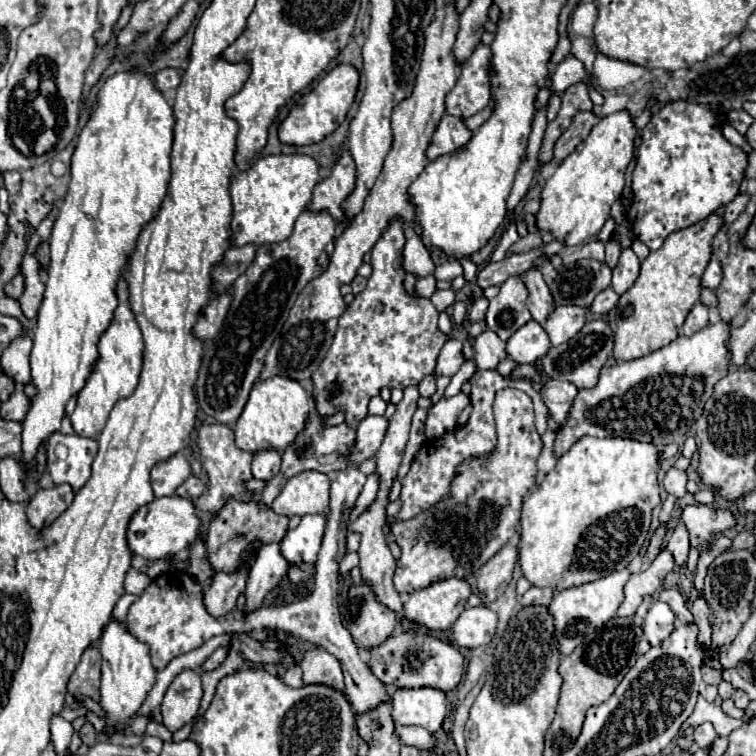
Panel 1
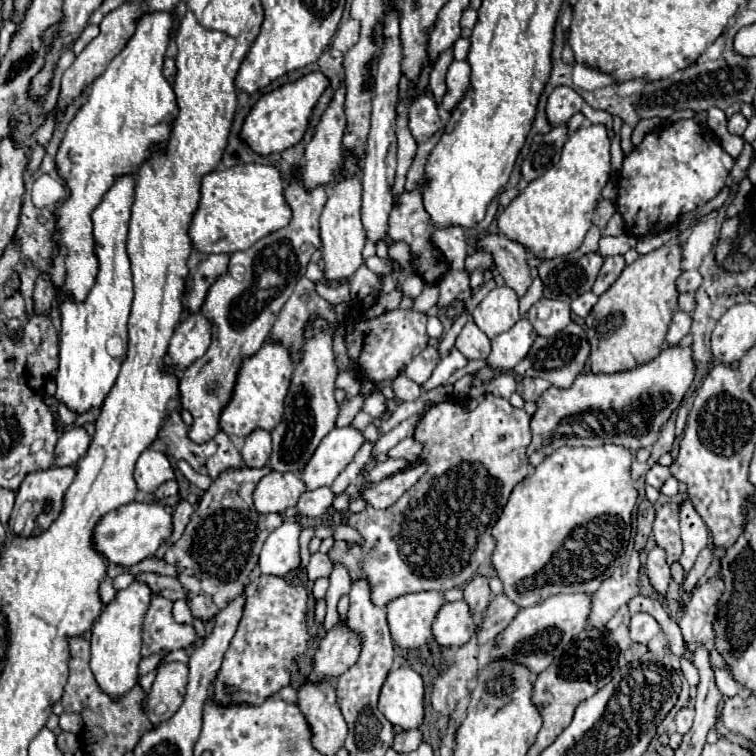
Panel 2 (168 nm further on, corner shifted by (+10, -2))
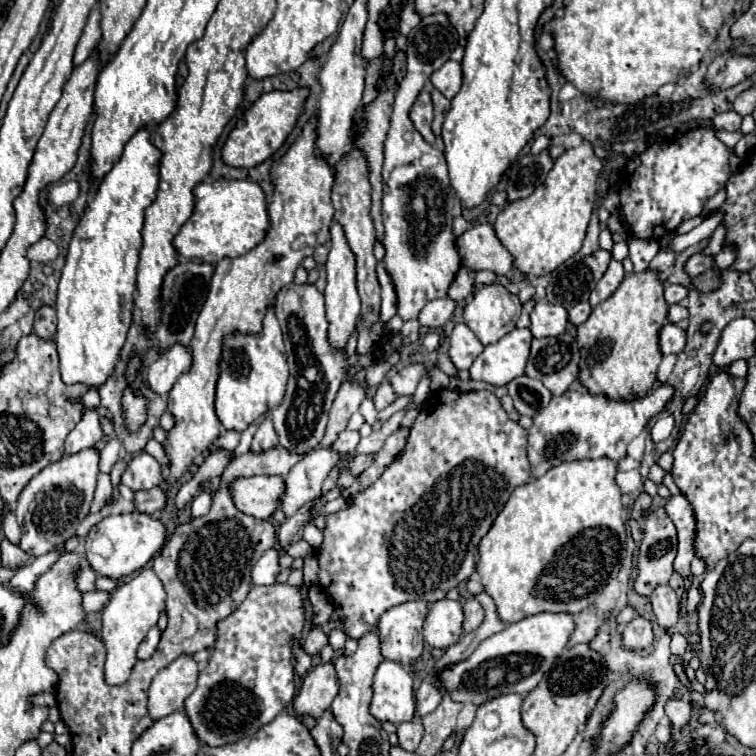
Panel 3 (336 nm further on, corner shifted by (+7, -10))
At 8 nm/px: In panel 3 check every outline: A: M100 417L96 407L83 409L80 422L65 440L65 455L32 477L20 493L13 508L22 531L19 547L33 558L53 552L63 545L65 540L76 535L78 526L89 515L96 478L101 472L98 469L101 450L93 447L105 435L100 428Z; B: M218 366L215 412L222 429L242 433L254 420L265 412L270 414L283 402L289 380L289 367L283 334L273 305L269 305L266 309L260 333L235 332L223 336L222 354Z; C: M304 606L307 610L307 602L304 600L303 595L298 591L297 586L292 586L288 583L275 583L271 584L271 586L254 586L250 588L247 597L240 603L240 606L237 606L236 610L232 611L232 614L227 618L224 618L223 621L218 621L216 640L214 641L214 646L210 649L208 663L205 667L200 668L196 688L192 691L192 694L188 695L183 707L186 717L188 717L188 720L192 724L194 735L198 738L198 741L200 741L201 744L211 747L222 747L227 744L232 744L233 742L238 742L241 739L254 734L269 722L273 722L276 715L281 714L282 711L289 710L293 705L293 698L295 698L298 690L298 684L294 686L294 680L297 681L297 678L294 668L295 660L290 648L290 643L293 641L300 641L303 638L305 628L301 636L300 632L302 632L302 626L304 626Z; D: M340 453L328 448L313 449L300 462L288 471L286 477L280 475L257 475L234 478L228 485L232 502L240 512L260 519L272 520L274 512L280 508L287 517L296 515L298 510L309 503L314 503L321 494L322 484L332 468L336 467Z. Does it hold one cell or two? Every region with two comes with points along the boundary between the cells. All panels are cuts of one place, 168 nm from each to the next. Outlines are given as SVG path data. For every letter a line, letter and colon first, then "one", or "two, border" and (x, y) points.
A: two, border (92, 447), (78, 451), (65, 455)
B: one
C: one
D: two, border (284, 477), (284, 487), (278, 501), (279, 507)

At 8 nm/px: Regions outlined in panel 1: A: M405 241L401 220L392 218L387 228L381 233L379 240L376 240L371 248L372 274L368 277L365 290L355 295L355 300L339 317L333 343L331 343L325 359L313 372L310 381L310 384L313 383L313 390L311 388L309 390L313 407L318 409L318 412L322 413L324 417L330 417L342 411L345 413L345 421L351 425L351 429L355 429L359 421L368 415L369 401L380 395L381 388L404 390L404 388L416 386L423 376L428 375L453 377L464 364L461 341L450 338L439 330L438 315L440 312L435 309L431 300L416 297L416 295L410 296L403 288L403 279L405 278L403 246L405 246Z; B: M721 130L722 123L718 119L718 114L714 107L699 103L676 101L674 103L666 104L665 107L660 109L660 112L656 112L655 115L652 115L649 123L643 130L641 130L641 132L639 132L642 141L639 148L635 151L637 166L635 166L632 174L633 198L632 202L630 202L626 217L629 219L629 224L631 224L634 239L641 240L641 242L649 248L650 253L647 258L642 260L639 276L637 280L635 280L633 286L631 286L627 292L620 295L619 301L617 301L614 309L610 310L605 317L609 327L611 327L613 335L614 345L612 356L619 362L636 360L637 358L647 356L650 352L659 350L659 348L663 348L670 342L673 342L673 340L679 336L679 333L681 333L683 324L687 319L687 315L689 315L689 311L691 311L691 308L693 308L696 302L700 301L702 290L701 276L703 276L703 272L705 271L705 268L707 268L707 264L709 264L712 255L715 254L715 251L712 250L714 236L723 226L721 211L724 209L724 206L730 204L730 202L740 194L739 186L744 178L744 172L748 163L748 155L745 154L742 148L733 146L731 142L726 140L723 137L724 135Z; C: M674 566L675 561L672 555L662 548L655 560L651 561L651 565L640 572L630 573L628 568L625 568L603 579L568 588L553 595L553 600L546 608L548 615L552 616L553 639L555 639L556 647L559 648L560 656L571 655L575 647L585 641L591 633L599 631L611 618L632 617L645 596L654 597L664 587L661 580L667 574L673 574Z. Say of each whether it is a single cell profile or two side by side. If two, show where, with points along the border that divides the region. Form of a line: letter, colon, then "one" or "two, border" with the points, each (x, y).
A: two, border (448, 336), (438, 351), (432, 375)
B: two, border (720, 213), (713, 212), (689, 227), (673, 231), (660, 246), (650, 251)
C: two, border (630, 573), (623, 585), (623, 599), (616, 609), (616, 616)

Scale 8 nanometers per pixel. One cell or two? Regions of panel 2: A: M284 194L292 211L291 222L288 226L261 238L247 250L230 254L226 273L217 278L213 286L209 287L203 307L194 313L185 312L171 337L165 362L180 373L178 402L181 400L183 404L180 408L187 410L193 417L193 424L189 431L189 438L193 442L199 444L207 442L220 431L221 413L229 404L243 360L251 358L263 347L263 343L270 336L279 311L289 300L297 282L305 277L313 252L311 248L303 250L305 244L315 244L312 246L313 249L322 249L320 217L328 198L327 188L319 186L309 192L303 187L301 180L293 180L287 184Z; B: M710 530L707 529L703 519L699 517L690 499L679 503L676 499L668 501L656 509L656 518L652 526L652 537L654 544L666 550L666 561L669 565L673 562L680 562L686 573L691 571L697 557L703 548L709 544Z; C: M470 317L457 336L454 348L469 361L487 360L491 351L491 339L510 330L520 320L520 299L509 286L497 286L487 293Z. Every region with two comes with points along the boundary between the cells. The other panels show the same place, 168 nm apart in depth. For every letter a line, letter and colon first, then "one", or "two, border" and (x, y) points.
A: two, border (200, 311), (209, 323), (211, 340), (204, 353), (180, 373)
B: two, border (680, 503), (677, 518), (682, 549), (678, 561)
C: two, border (471, 317), (472, 321), (490, 339)

